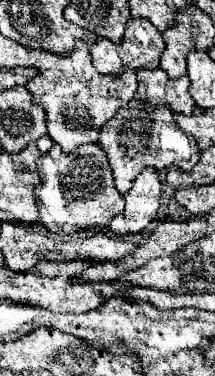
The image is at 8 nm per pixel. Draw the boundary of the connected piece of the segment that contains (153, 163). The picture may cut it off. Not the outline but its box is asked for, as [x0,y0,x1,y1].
[99,99,199,193]

